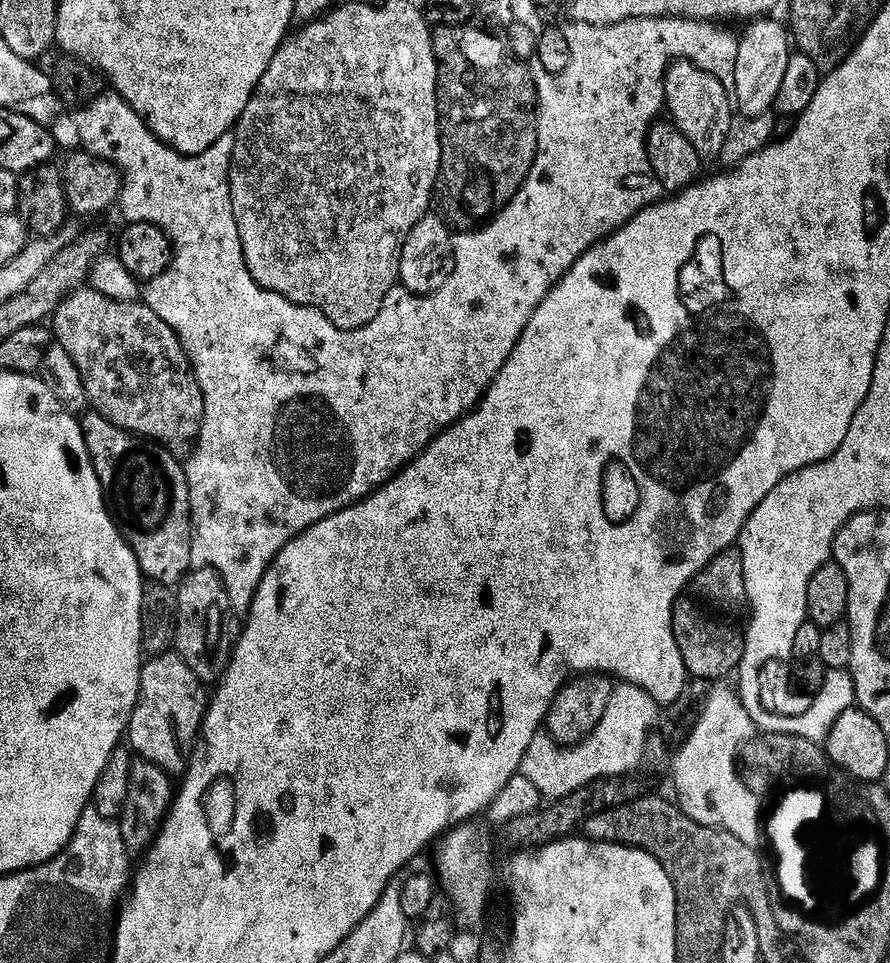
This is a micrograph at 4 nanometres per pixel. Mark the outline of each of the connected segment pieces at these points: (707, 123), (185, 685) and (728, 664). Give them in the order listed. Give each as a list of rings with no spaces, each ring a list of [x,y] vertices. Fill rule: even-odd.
[[[677,60],[668,66],[664,76],[664,103],[667,115],[672,115],[669,116],[671,123],[682,130],[682,134],[686,134],[690,146],[698,150],[701,158],[719,157],[726,143],[726,134],[730,134],[734,123],[734,100],[729,85],[688,60]]]
[[[165,654],[151,657],[141,667],[140,697],[128,723],[126,740],[131,751],[139,759],[154,762],[154,766],[169,776],[183,777],[188,770],[200,728],[204,725],[204,715],[208,713],[209,699],[206,685],[180,656]]]
[[[681,598],[676,601],[672,611],[672,629],[678,642],[678,650],[682,654],[682,662],[693,681],[723,681],[720,680],[723,676],[728,676],[731,672],[733,675],[739,669],[744,657],[744,636],[736,633],[728,624],[707,620],[703,610],[694,601],[696,600],[692,598]]]

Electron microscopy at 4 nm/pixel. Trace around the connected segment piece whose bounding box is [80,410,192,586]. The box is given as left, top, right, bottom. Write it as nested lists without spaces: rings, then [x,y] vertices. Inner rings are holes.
[[[98,411],[83,413],[80,429],[86,438],[86,450],[98,474],[112,519],[124,535],[125,542],[132,547],[141,573],[154,584],[179,585],[192,568],[192,507],[185,465],[167,448],[114,426],[114,422]]]

